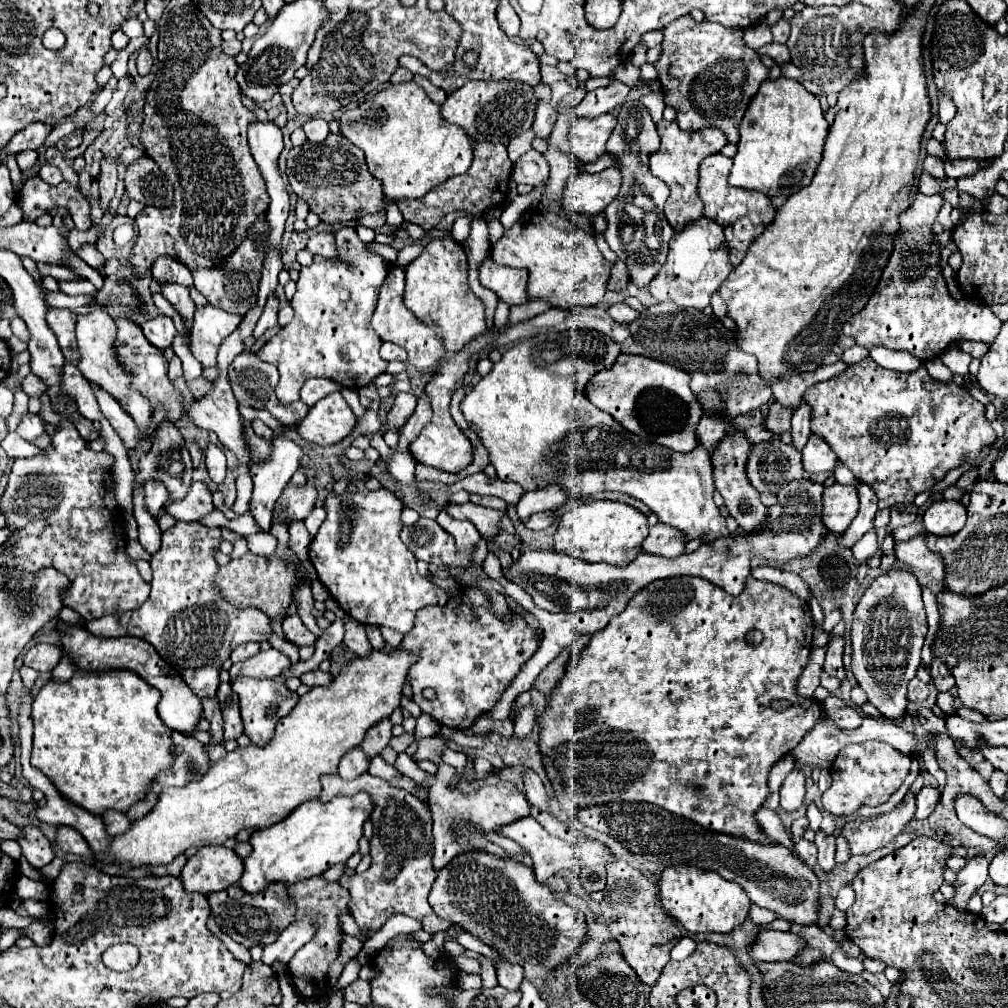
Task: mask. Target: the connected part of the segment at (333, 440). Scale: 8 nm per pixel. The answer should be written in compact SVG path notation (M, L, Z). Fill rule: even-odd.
M334 392L322 398L308 416L300 422L298 434L310 444L330 446L342 442L356 426L356 416L342 398L340 392Z

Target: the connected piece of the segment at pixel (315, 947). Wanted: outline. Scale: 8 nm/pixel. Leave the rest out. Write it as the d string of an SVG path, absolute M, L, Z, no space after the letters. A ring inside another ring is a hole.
M314 876L314 878L308 878L308 880L302 880L298 884L288 886L288 894L298 908L296 920L300 920L302 916L310 916L318 922L316 936L294 954L294 958L288 962L288 970L292 974L294 986L296 986L300 996L318 996L318 990L324 990L324 986L326 986L328 966L338 956L338 950L340 950L340 944L342 944L340 914L348 912L350 894L338 882L330 884L322 876Z

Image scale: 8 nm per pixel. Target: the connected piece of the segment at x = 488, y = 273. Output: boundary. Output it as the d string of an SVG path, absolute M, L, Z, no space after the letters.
M486 258L480 266L480 284L492 290L500 300L504 300L510 306L528 302L526 282L528 270L500 266L492 258Z

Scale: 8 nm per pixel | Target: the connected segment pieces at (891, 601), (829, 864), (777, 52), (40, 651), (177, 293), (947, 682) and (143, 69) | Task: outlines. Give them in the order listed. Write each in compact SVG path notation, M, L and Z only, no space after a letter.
M904 568L888 570L878 576L864 592L854 610L850 630L852 640L852 672L858 684L868 694L868 702L880 710L882 716L894 722L906 720L906 686L916 676L920 666L920 652L928 634L926 612L920 596L916 576Z
M822 828L816 830L816 846L818 846L818 864L828 872L834 868L834 852L836 852L836 836L826 834Z
M772 42L772 44L766 44L758 50L760 56L770 56L778 66L790 62L790 54L788 54L788 48L784 44L778 44L778 42Z
M36 644L36 646L32 646L26 652L24 664L34 668L34 670L38 670L38 672L50 672L60 662L60 658L62 658L60 646L54 646L54 644Z
M162 284L162 296L174 306L174 310L180 314L184 326L186 326L186 342L190 344L190 328L192 328L192 316L194 316L194 302L188 296L188 288L182 288L180 284Z
M934 660L930 664L930 676L932 676L932 682L938 692L950 692L954 688L954 676L950 674L950 670L946 670L944 662Z
M142 50L142 52L138 54L136 66L138 66L138 74L140 74L140 76L144 76L144 74L148 74L148 72L152 70L152 56L150 56L148 50Z

